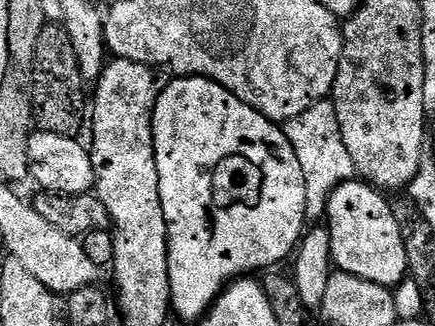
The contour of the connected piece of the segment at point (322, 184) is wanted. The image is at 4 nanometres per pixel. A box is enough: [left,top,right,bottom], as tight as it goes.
[283,101,357,223]

